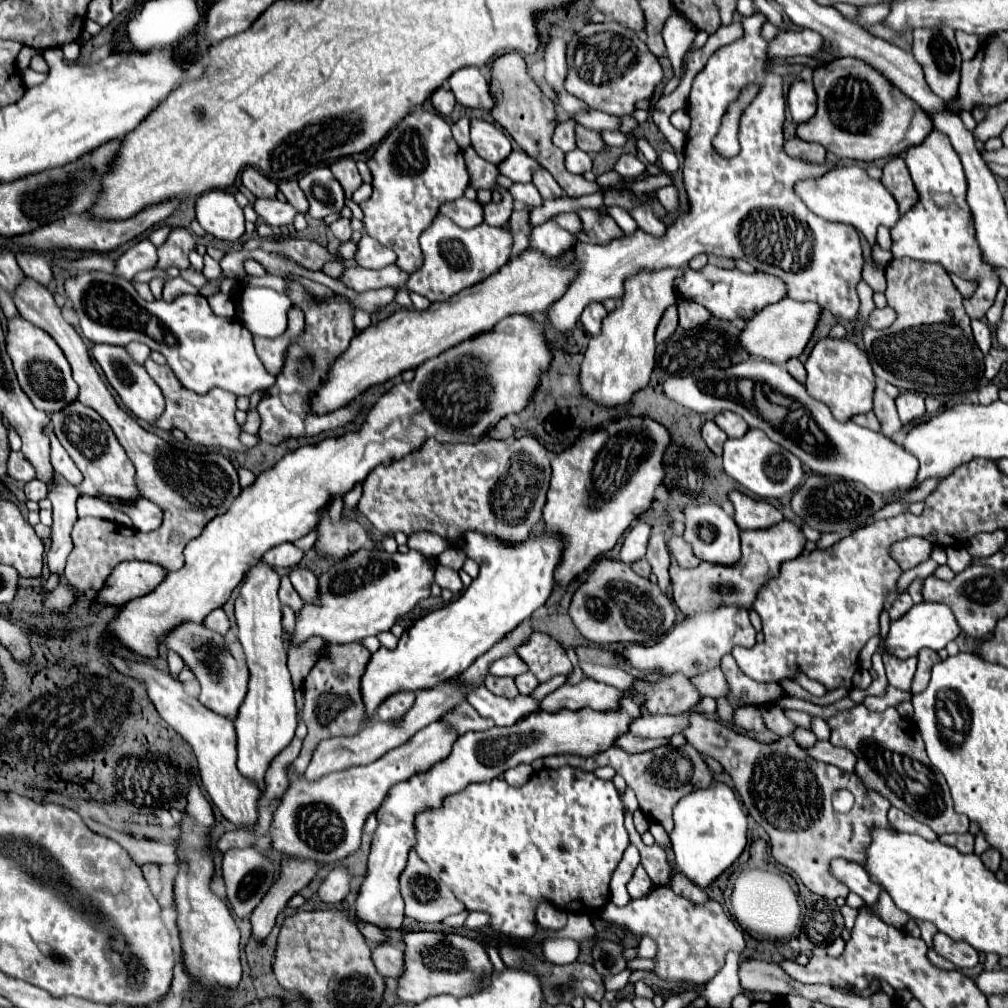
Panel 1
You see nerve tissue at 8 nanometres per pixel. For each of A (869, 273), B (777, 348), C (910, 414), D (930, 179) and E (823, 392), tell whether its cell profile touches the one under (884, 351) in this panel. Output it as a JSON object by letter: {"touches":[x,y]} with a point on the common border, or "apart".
{"A":{"touches":[885,280]},"B":"apart","C":{"touches":[914,392]},"D":{"touches":[922,260]},"E":{"touches":[871,365]}}

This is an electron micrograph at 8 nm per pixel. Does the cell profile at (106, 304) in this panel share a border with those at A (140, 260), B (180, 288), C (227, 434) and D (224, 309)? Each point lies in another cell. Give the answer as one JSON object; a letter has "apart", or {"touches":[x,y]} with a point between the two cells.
{"A":{"touches":[124,277]},"B":{"touches":[179,296]},"C":{"touches":[193,390]},"D":{"touches":[215,313]}}

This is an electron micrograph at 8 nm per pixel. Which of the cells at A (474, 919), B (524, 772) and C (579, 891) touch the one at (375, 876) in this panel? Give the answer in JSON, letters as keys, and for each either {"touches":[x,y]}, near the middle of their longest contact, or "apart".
{"A":"apart","B":{"touches":[515,766]},"C":{"touches":[442,803]}}

